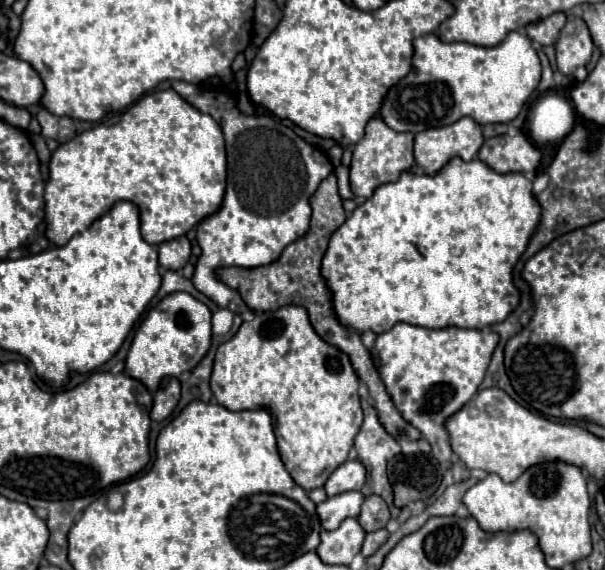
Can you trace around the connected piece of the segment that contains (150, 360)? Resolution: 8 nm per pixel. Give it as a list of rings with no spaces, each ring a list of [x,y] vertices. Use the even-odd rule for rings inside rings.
[[[173,292],[165,296],[141,322],[131,342],[125,372],[141,380],[147,390],[153,394],[165,376],[181,376],[187,370],[193,370],[211,346],[211,310],[189,296],[187,292]]]

